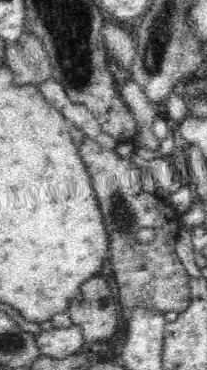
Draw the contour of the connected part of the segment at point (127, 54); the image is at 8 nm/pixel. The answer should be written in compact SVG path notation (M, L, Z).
M110 23L110 27L104 27L102 38L104 38L108 60L115 59L120 68L128 68L128 73L131 73L132 61L136 59L136 43L132 41L132 35L122 27Z

